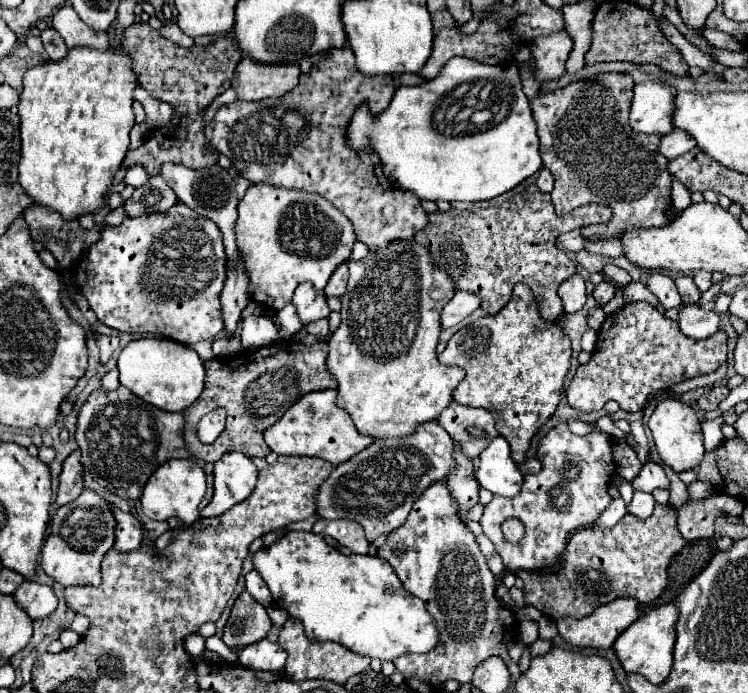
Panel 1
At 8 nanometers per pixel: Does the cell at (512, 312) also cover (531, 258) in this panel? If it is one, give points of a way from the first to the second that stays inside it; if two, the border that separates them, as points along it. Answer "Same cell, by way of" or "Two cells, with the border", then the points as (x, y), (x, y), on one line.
Two cells, with the border (489, 315), (499, 313), (509, 302), (513, 287), (519, 283), (524, 283), (528, 284), (531, 291), (533, 291), (541, 317), (550, 322), (558, 322)

